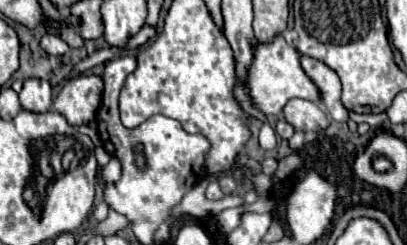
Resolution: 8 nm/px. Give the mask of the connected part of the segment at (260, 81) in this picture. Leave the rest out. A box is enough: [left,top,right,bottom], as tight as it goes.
[248,37,322,115]

